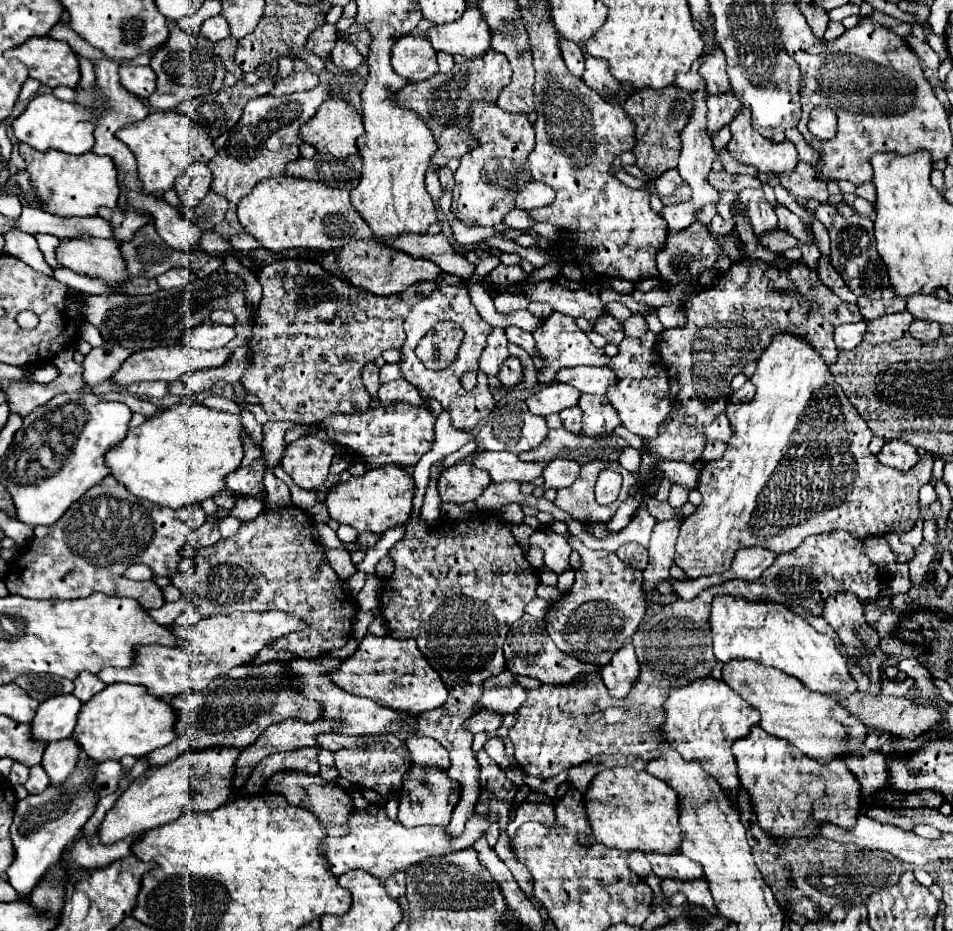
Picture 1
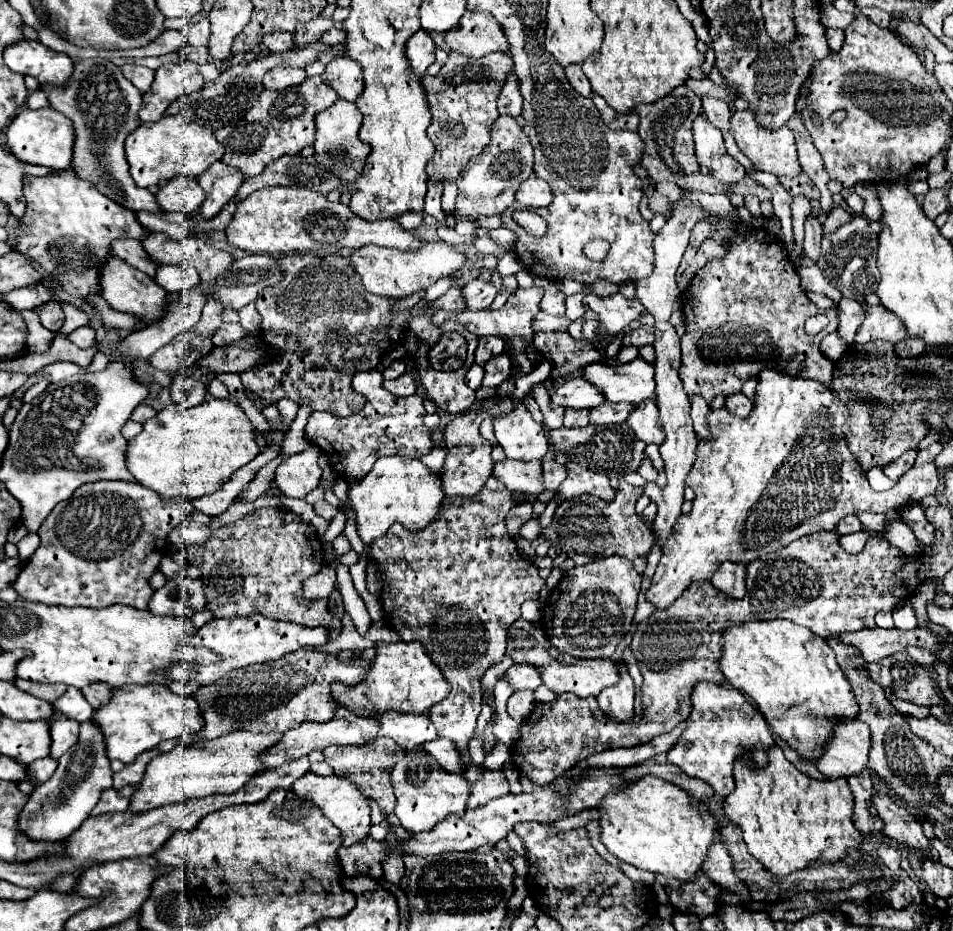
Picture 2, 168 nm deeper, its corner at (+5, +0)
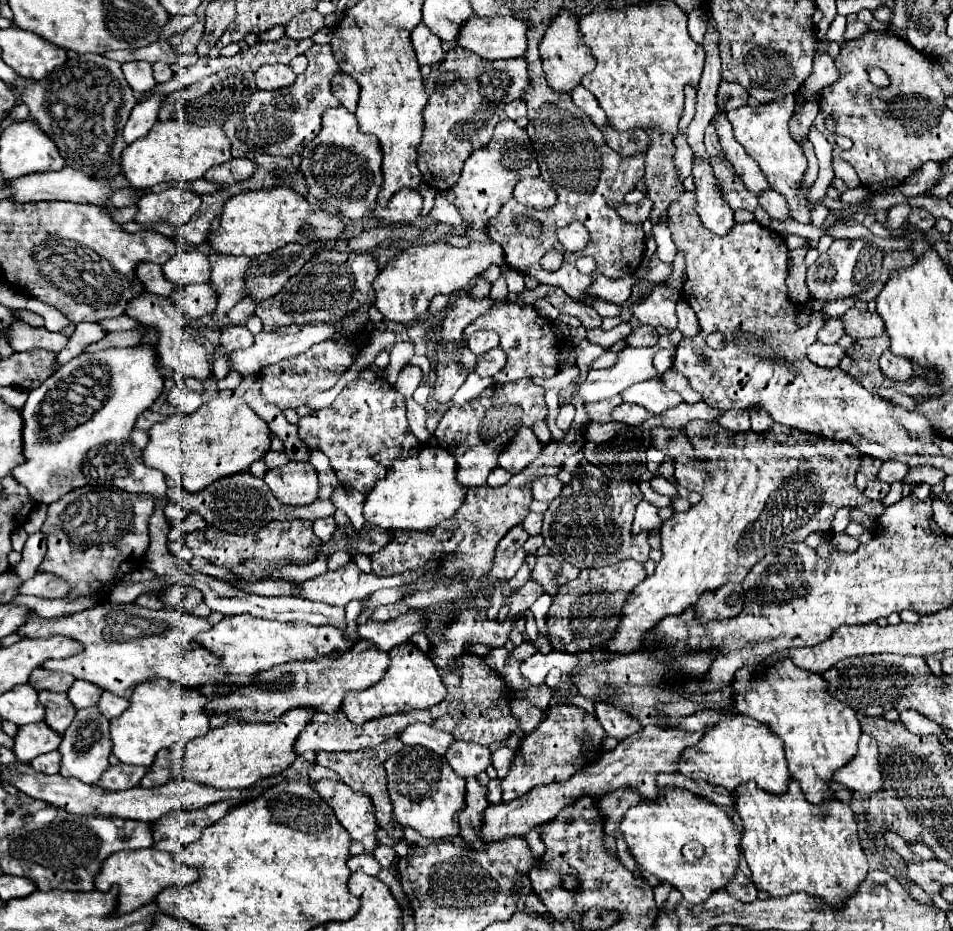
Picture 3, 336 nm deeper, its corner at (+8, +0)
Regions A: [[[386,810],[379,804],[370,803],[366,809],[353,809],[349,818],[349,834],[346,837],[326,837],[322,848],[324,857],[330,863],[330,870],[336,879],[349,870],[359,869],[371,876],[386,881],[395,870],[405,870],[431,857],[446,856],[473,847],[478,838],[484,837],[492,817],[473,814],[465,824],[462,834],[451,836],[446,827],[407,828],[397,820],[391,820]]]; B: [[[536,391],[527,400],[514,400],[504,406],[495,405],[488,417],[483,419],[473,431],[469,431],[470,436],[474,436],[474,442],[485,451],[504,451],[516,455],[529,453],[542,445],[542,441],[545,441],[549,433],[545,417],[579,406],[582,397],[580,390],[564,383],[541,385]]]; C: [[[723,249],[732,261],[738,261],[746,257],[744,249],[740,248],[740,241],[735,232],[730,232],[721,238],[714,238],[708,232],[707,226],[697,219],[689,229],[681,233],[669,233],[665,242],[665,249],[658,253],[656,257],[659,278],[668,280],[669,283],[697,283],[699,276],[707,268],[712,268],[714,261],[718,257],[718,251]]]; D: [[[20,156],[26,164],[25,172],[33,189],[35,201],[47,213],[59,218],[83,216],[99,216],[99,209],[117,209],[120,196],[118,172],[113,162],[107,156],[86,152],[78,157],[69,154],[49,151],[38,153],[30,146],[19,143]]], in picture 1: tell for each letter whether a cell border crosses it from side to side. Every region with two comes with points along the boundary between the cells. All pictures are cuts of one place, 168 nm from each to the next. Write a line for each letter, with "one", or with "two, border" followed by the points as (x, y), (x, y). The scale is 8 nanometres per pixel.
A: one
B: two, border (525, 400), (524, 402), (532, 412), (544, 417)
C: one
D: one

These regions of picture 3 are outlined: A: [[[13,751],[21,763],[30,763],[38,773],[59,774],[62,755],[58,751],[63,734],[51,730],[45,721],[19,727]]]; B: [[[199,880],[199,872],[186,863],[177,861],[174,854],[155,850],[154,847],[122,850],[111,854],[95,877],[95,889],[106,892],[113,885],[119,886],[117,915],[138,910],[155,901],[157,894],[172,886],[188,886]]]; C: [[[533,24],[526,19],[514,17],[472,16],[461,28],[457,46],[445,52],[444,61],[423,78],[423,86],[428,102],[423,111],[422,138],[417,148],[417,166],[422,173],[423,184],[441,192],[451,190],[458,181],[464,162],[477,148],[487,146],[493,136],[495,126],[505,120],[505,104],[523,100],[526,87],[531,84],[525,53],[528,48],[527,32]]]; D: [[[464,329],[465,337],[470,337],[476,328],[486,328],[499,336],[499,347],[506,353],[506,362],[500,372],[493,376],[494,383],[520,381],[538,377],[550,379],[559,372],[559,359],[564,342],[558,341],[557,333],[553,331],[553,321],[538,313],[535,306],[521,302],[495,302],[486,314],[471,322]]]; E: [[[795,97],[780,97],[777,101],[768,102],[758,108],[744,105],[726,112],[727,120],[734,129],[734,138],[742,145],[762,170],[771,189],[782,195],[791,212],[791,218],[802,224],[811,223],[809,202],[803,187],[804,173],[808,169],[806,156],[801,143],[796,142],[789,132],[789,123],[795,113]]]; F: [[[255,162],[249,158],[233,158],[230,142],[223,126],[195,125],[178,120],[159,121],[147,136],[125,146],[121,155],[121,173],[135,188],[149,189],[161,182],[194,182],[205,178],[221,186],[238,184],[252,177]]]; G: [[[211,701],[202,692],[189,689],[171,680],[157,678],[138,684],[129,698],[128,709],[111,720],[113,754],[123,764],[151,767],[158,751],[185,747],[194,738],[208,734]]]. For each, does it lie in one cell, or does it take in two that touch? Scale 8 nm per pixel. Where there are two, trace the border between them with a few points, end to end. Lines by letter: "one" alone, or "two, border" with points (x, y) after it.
A: two, border (57, 750), (37, 755), (28, 762)
B: one
C: two, border (457, 45), (488, 59), (524, 56)
D: one
E: one
F: two, border (233, 159), (213, 165), (203, 177)
G: one

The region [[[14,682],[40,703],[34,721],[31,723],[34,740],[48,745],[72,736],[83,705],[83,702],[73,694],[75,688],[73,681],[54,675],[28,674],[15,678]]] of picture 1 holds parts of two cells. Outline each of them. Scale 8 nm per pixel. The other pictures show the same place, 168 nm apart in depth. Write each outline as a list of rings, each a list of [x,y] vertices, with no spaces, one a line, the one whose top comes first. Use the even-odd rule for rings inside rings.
[[[28,674],[15,678],[14,682],[39,703],[56,695],[73,693],[75,688],[73,681],[54,675]]]
[[[73,693],[56,695],[40,703],[31,723],[34,740],[48,745],[72,736],[82,705]]]

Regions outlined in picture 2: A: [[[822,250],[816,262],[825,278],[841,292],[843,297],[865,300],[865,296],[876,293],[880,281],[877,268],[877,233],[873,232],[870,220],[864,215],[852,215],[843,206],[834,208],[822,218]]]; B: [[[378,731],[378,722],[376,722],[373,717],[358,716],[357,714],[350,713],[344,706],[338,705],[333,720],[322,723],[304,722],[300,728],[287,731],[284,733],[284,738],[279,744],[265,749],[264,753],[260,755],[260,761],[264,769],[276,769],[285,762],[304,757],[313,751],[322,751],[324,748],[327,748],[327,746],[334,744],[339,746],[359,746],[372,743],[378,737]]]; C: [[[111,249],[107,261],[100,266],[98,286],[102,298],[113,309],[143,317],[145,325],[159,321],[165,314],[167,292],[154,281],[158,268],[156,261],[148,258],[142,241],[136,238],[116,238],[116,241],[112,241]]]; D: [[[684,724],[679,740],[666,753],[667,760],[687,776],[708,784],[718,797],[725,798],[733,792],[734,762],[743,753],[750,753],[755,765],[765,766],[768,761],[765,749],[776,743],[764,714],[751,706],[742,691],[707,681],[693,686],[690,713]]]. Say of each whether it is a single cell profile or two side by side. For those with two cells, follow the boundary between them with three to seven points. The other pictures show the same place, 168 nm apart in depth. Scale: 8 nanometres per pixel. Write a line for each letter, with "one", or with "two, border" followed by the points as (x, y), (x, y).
A: two, border (852, 215), (846, 222), (834, 230), (824, 233)
B: one
C: two, border (111, 253), (121, 257), (134, 268), (147, 273), (153, 278)
D: one

